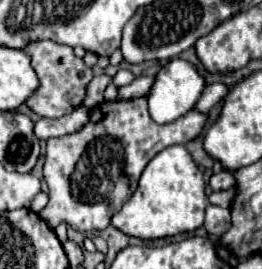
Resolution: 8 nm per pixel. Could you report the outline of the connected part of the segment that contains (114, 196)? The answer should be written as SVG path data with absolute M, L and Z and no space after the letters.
M147 96L97 104L91 108L89 122L81 130L47 140L43 176L49 184L49 202L39 216L51 228L65 222L77 232L105 230L111 216L135 192L139 176L149 160L167 146L195 140L205 122L207 114L191 110L177 122L159 126L147 112Z

